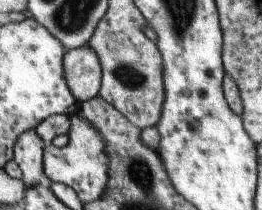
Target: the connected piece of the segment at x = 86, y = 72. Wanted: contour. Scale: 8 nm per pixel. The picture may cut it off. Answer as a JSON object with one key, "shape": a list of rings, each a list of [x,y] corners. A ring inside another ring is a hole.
{"shape":[[[91,44],[67,51],[63,66],[67,84],[81,104],[100,95],[102,64]]]}

